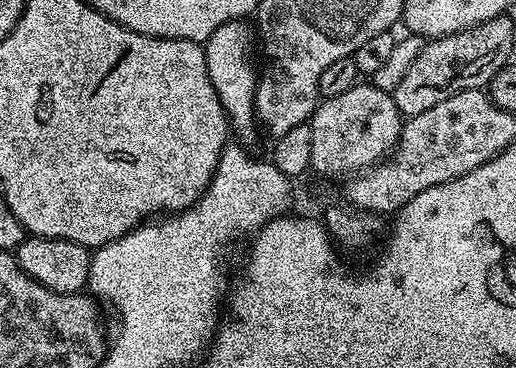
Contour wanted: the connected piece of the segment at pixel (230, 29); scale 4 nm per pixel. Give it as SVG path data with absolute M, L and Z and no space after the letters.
M240 20L238 22L230 22L229 24L223 24L221 28L217 28L213 32L213 36L209 36L205 43L205 53L207 56L207 67L209 68L209 80L213 80L213 88L217 92L217 96L221 100L221 104L223 105L223 113L227 116L227 121L229 123L230 129L232 131L235 130L237 133L239 133L238 141L243 144L251 144L247 142L251 142L255 138L255 130L257 131L257 119L255 116L255 84L257 81L257 62L255 59L255 62L253 59L251 59L251 34L253 38L253 30L251 27L251 30L249 27L247 27L248 23L246 21Z

